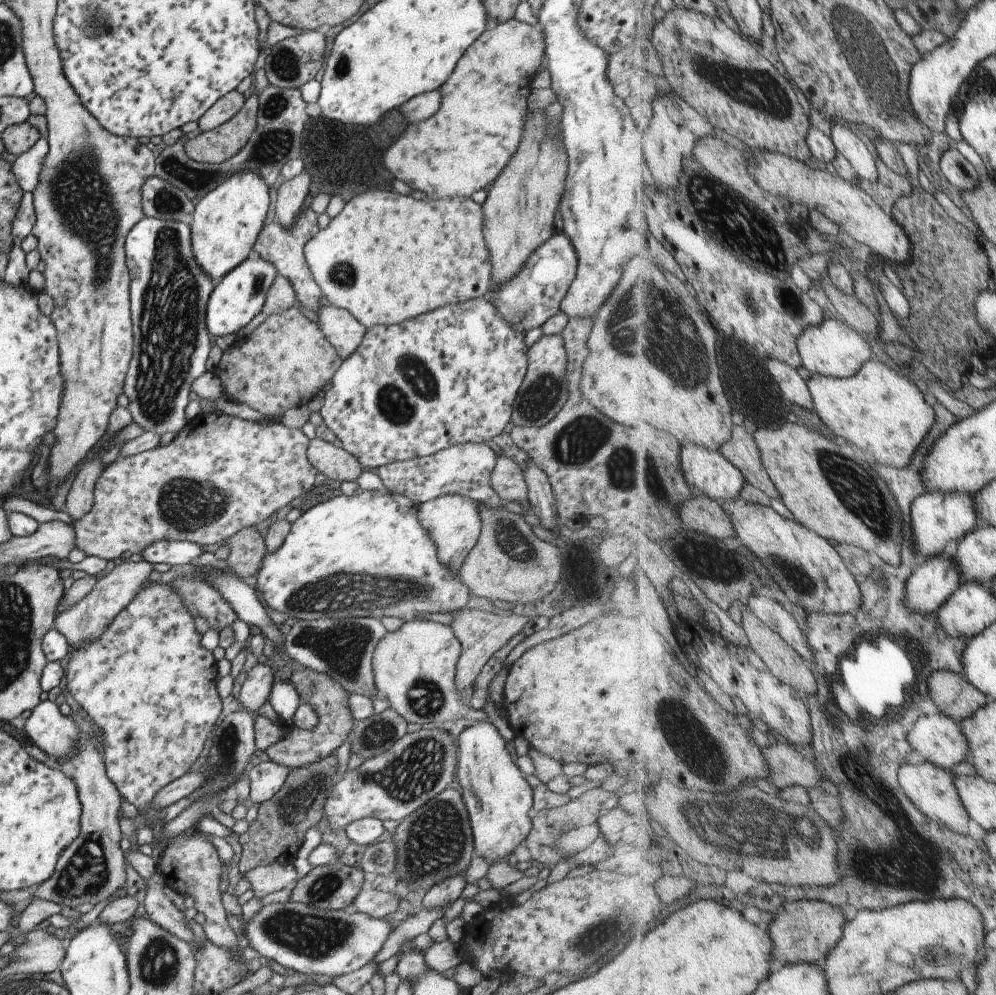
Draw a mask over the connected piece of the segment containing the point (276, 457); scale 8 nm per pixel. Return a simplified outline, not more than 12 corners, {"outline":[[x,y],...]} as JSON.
{"outline":[[200,413],[109,463],[76,548],[219,544],[318,472],[283,423]]}

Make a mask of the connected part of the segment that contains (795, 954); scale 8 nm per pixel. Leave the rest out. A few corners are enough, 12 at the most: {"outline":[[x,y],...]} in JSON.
{"outline":[[824,901],[785,902],[768,931],[776,960],[819,963],[848,920]]}

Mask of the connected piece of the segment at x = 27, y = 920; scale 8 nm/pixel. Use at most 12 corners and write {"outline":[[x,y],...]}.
{"outline":[[31,898],[10,928],[9,942],[23,942],[23,934],[61,910],[60,904]]}

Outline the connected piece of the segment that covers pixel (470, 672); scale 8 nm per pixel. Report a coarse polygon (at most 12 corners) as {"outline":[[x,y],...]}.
{"outline":[[447,611],[460,644],[454,687],[472,686],[530,614]]}

